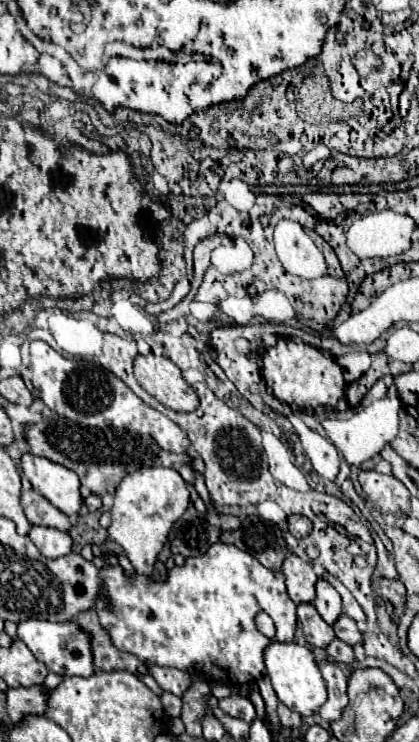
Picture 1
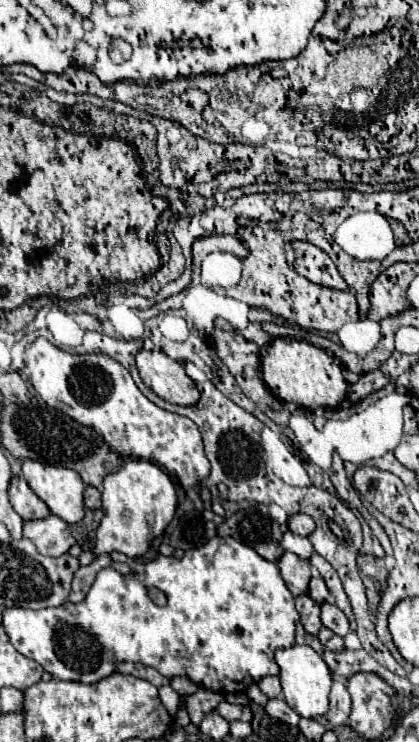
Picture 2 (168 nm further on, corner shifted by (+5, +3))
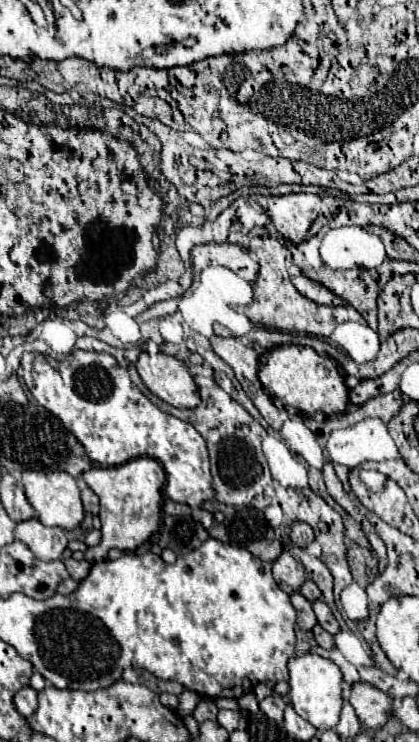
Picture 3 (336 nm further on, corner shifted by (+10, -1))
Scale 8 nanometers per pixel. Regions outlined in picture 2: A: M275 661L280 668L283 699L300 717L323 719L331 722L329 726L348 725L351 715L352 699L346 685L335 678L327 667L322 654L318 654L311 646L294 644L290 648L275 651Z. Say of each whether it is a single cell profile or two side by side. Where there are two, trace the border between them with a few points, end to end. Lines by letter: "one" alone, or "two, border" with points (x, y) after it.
A: two, border (334, 677), (331, 680), (329, 690), (329, 706), (323, 718)

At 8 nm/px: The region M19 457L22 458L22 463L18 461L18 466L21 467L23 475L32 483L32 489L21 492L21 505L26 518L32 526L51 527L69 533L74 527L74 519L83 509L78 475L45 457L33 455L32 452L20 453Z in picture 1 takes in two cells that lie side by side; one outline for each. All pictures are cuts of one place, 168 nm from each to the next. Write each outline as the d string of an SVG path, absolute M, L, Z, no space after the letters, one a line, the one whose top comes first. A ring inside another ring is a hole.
M32 452L20 453L19 457L22 458L22 463L18 461L18 466L32 483L32 488L67 517L76 519L83 509L78 475L45 457L33 455Z
M33 488L21 492L21 505L32 526L51 527L65 533L74 527L73 518L67 517Z

